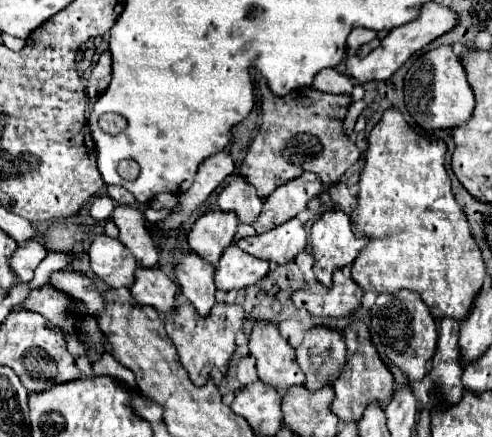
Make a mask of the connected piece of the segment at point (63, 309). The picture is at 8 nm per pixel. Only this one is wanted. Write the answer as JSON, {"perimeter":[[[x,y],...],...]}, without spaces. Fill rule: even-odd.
{"perimeter":[[[46,283],[38,289],[32,289],[28,293],[28,297],[20,303],[20,309],[24,311],[34,311],[44,315],[52,325],[56,325],[64,335],[66,335],[66,343],[68,343],[68,351],[74,357],[88,357],[90,363],[98,361],[102,357],[102,353],[96,353],[94,349],[90,349],[82,337],[80,337],[80,309],[74,305],[74,299],[56,289],[54,285]]]}

